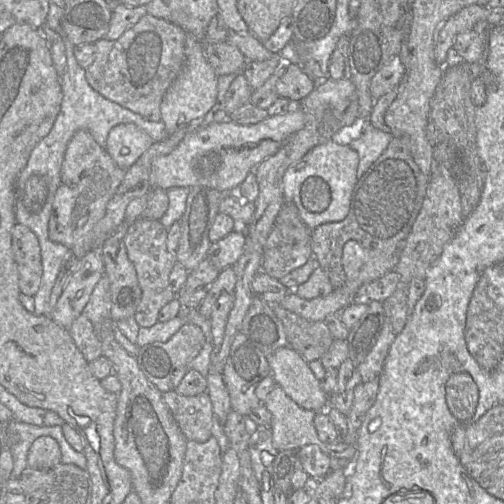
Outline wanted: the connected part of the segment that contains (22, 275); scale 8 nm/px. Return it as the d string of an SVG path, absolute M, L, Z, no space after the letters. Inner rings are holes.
M16 223L12 229L12 250L18 267L20 292L34 297L43 275L37 236L29 227Z

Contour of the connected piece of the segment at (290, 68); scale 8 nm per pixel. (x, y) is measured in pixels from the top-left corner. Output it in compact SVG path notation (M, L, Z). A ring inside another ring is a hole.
M287 63L276 89L279 97L299 102L315 89L315 82L300 65Z

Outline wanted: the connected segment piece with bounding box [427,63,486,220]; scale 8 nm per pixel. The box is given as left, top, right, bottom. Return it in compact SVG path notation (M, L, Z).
M460 63L444 68L430 102L427 125L427 139L433 157L449 170L458 187L464 220L479 204L486 179L486 171L478 153L475 105L471 99L471 82L476 76L479 76L477 64Z

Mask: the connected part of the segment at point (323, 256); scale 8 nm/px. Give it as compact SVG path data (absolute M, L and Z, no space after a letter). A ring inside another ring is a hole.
M398 86L387 94L375 100L372 111L369 115L369 123L386 133L393 135L386 150L380 157L369 167L364 175L358 179L354 188L351 199L351 208L348 215L339 222L328 222L315 227L312 230L312 252L317 258L320 266L324 269L334 288L341 287L345 280L346 274L342 265L342 254L344 244L349 240L358 241L366 248L380 250L386 254L392 254L396 251L403 250L406 240L412 230L413 224L421 210L430 177L426 176L414 161L411 154L411 141L409 136L401 131L390 128L385 124L385 113L398 94Z

